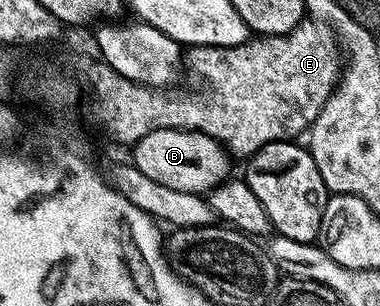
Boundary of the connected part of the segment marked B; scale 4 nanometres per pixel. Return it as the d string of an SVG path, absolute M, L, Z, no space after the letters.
M162 129L149 131L145 139L136 141L133 146L133 164L141 171L141 175L149 175L156 183L165 187L173 187L173 191L189 191L206 195L228 180L233 164L222 143L214 141L209 135L190 133L184 129Z

